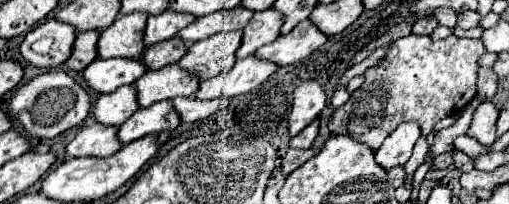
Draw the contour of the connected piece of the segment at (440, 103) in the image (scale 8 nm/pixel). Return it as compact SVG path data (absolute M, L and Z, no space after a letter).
M414 34L402 36L392 42L384 60L364 72L364 84L332 114L328 128L332 134L348 134L358 142L366 142L374 150L402 122L420 122L422 136L428 136L438 120L472 102L476 96L478 60L484 54L482 40L462 38L462 44L418 44Z

